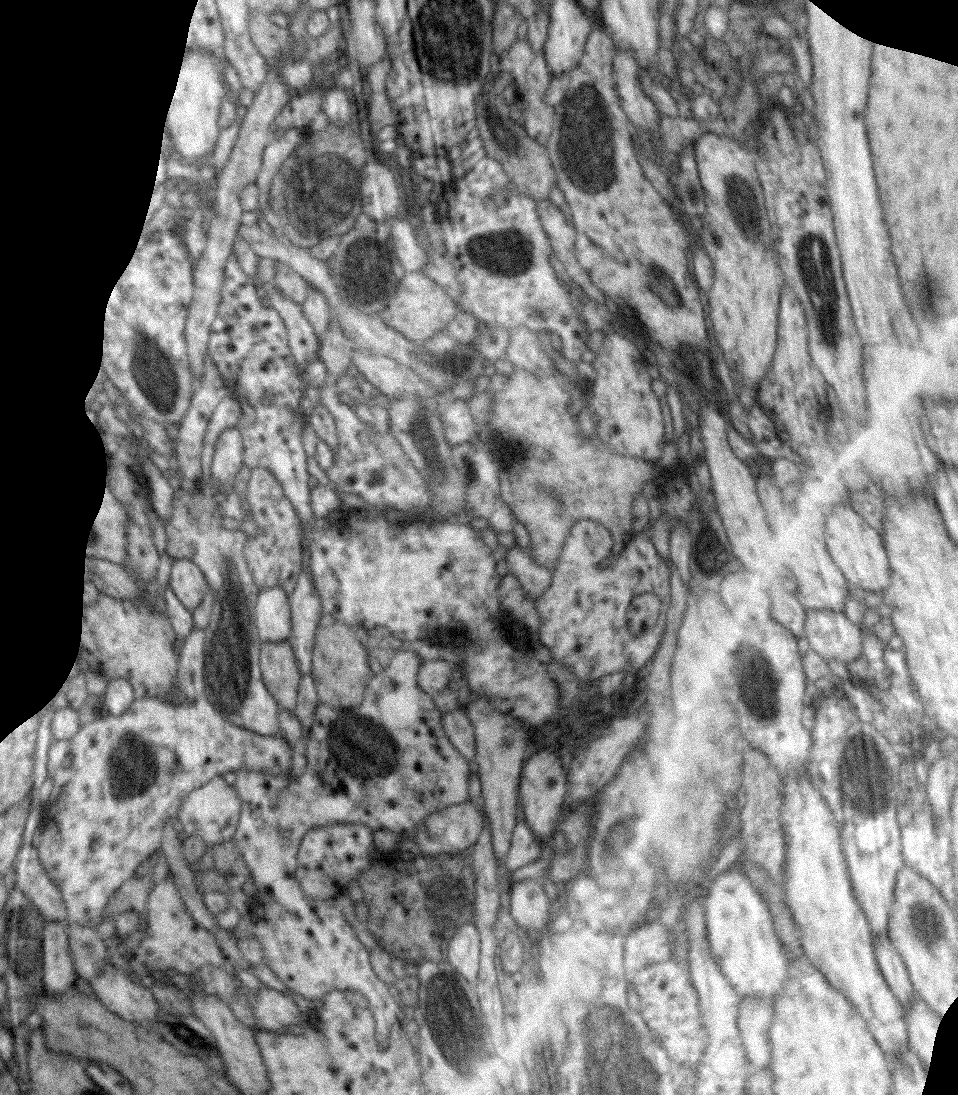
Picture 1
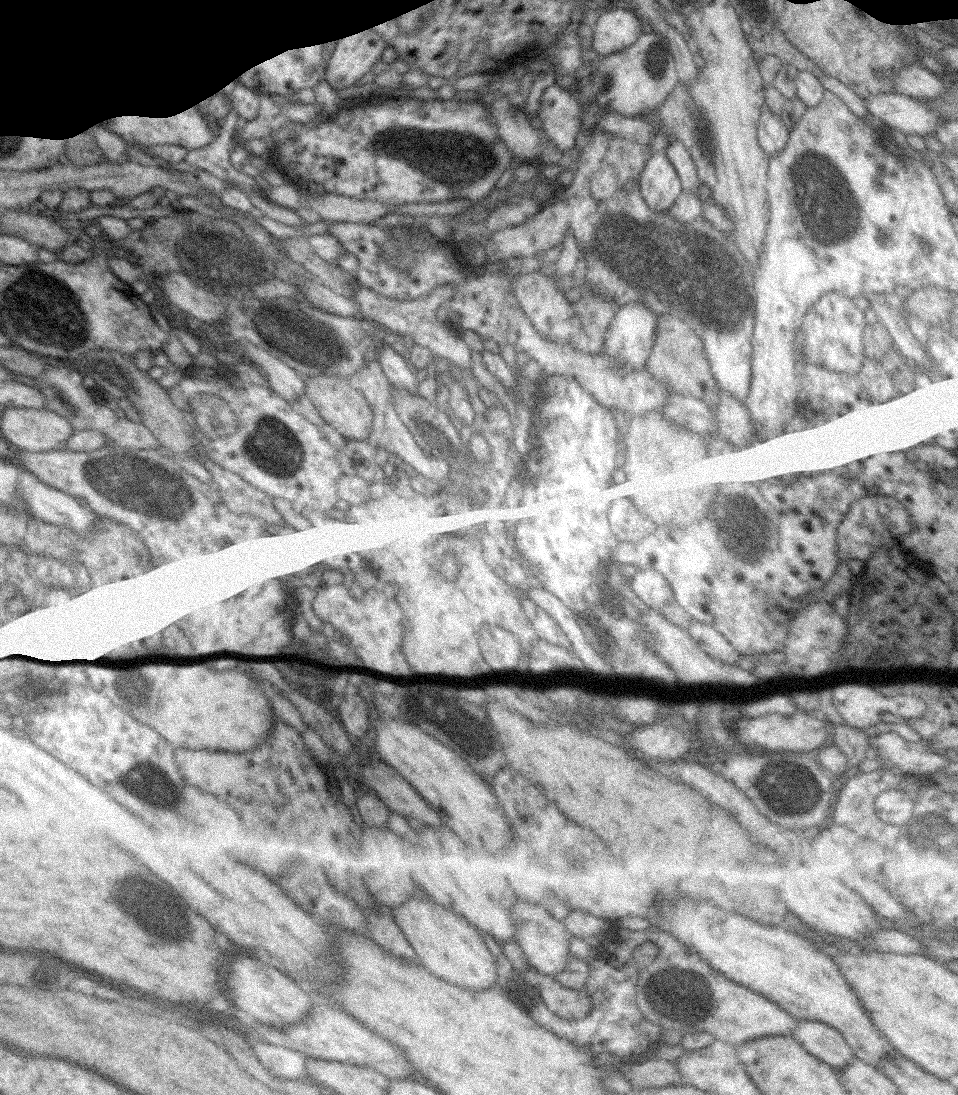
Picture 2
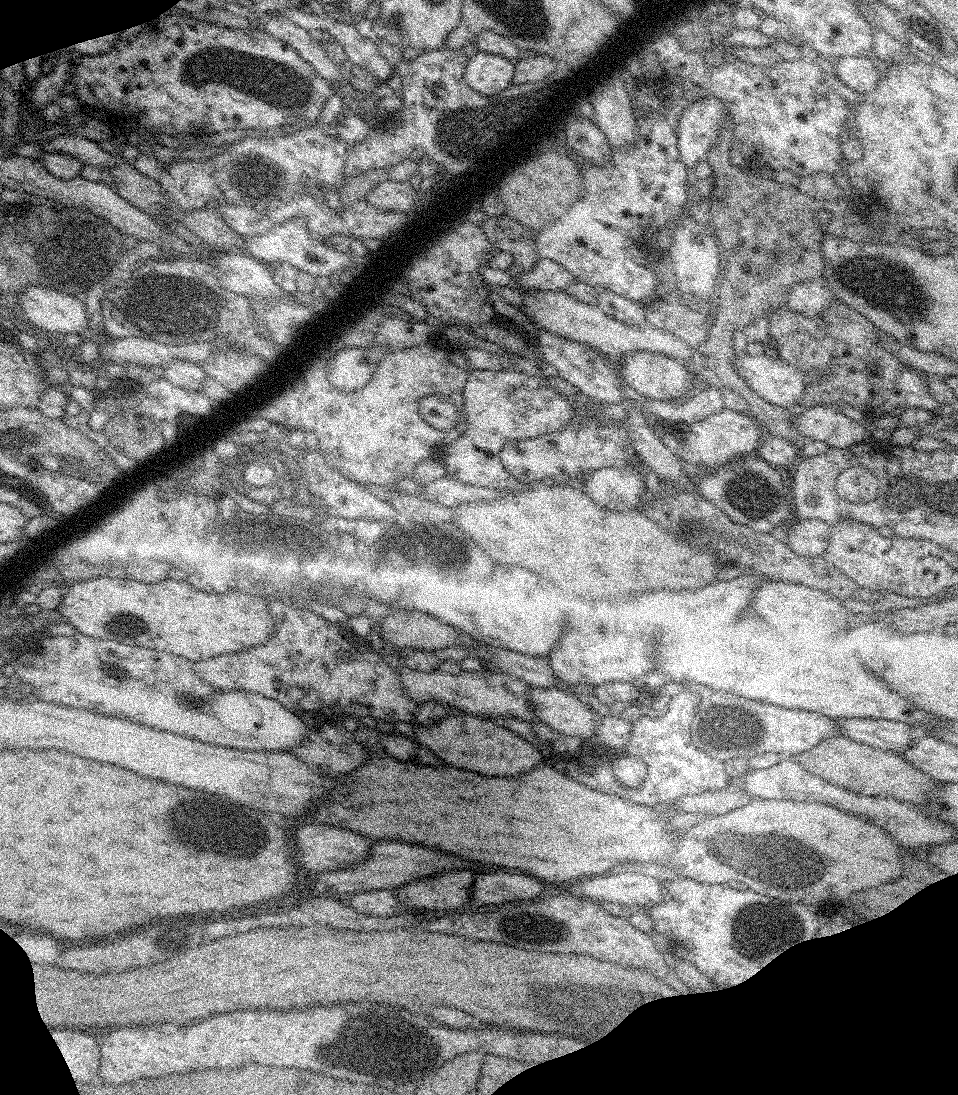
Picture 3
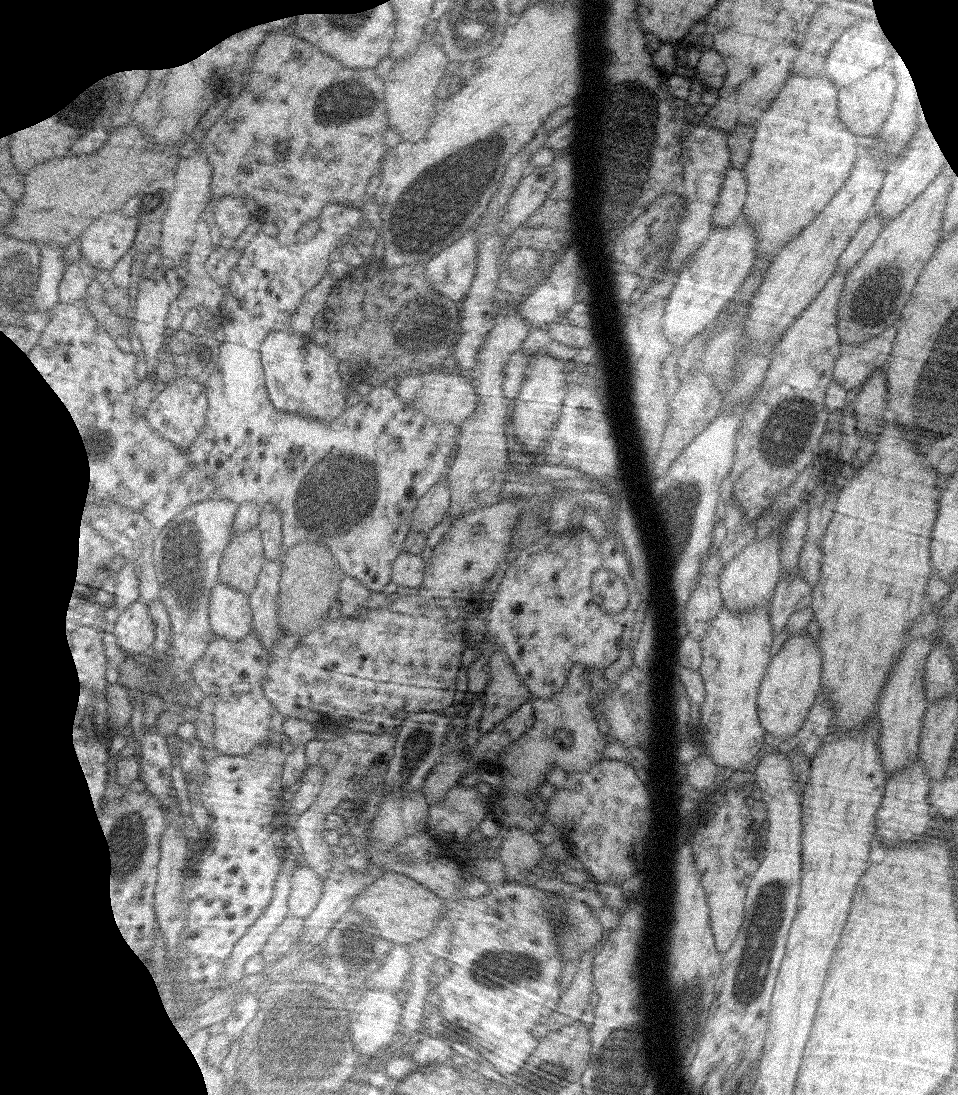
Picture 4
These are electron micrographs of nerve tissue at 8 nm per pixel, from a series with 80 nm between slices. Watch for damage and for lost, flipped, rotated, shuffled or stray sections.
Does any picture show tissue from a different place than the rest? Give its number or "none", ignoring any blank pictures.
none

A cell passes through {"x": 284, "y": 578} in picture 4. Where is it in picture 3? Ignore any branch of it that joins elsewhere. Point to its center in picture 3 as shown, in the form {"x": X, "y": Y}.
{"x": 534, "y": 193}

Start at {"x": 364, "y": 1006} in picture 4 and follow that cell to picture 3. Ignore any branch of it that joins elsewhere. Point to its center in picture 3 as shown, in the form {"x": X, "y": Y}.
{"x": 50, "y": 312}

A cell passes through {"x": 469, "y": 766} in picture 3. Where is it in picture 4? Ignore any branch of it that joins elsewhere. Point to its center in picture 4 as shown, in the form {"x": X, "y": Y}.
{"x": 790, "y": 689}

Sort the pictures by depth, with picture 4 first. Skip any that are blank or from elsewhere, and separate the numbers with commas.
4, 1, 2, 3

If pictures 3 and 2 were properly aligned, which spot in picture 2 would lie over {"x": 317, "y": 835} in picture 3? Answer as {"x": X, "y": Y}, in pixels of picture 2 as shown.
{"x": 241, "y": 961}

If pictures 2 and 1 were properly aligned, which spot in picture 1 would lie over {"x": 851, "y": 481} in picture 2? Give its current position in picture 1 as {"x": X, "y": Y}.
{"x": 292, "y": 824}

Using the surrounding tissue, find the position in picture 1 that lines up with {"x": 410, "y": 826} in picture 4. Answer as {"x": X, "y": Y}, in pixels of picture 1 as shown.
{"x": 427, "y": 393}

